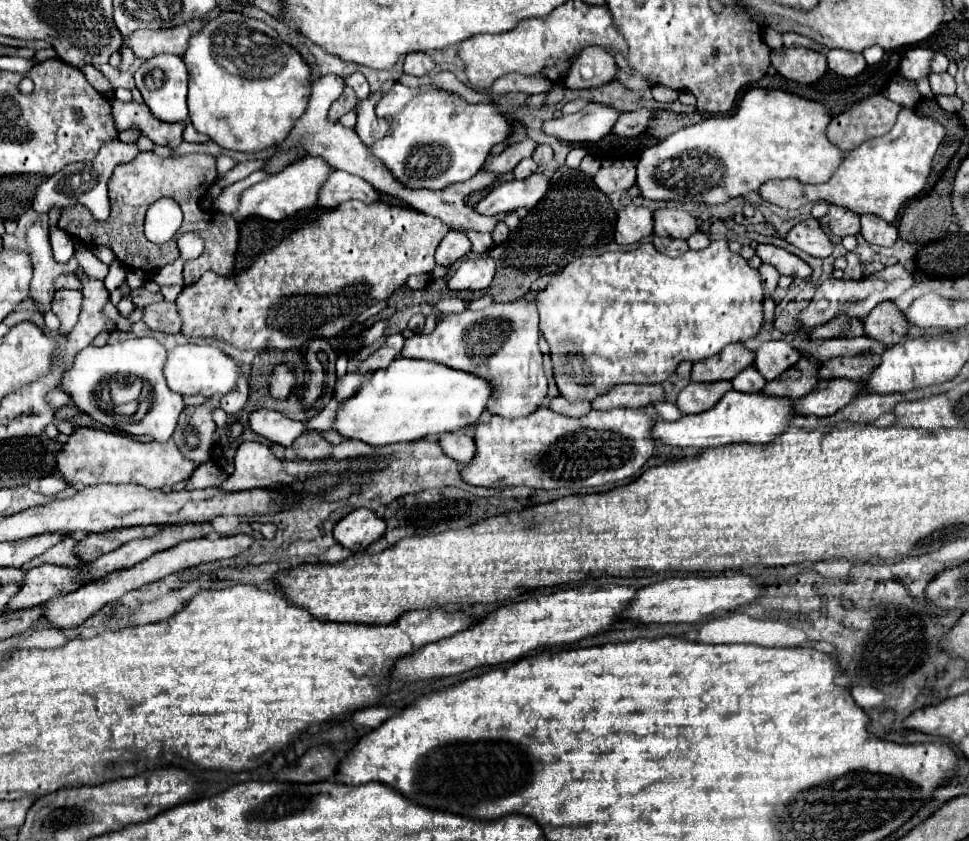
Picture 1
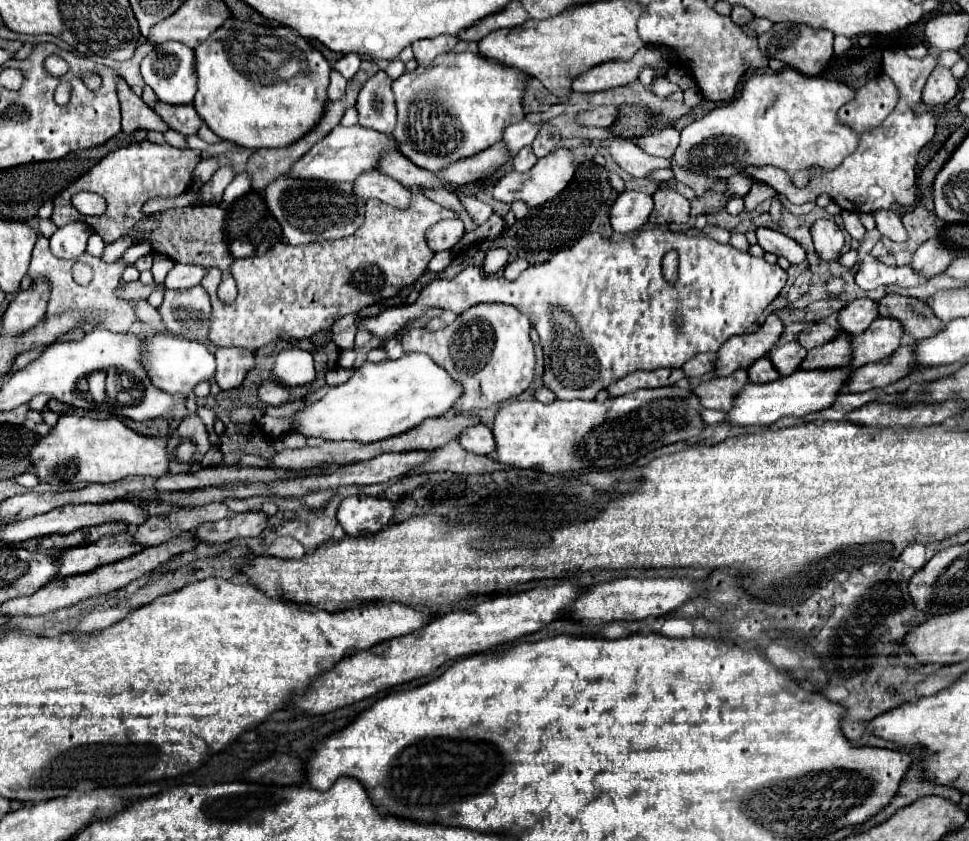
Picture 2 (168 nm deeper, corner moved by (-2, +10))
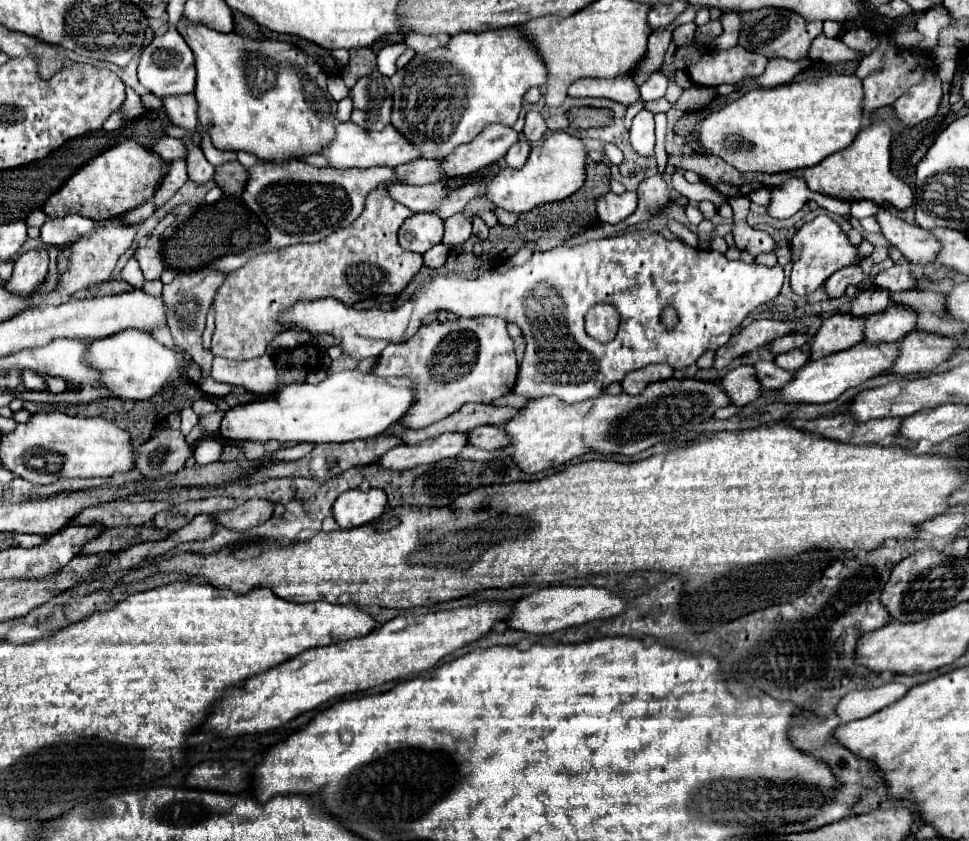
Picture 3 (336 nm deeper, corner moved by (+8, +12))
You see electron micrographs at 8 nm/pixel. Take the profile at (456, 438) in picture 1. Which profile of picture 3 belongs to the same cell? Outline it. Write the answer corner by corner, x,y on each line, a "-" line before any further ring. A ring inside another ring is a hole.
476,426
468,432
468,444
480,450
498,450
508,446
508,436
498,426

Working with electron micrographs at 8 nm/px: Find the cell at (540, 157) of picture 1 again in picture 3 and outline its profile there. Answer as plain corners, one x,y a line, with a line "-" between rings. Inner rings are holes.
530,110
526,114
526,124
524,124
524,138
528,142
540,142
544,138
544,134
548,132
548,126
546,126
546,120
536,112
536,110

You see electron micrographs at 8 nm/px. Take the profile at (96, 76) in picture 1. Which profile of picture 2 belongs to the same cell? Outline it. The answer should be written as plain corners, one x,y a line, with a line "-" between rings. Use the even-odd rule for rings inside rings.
124,80
118,82
118,98
122,104
122,132
132,134
136,130
170,130
170,126
162,118
158,118
158,114
148,108

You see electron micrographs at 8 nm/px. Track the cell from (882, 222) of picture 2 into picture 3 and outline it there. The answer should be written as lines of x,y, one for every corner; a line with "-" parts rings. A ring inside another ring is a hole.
886,208
876,214
876,220
884,238
896,246
908,258
908,262
930,264
940,252
940,242
928,230
892,216

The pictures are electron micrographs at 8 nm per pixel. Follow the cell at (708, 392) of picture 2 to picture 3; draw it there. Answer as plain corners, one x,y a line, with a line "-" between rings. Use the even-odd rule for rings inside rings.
738,366
714,384
726,392
726,396
734,406
744,406
756,400
760,394
760,384
756,380
752,366

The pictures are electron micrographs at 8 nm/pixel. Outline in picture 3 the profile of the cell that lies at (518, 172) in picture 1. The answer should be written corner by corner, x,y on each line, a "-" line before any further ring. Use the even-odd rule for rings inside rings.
518,140
518,144
514,144
504,156
504,162
508,168
522,168
528,160
528,154
530,154
530,144
526,140

